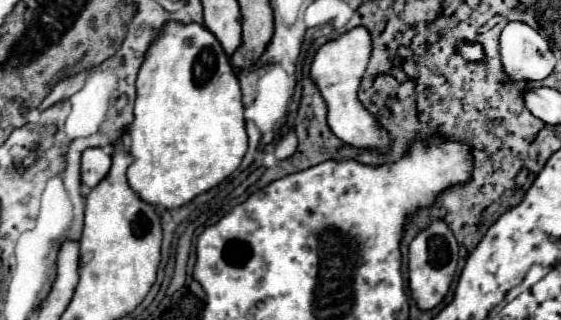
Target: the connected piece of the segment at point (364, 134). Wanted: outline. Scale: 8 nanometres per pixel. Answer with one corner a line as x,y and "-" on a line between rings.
356,27
318,49
312,63
312,79
316,79
322,95
328,95
328,125
332,133
350,147
388,155
392,151
390,133
358,99
358,87
366,71
370,51
372,51
370,33
364,27

